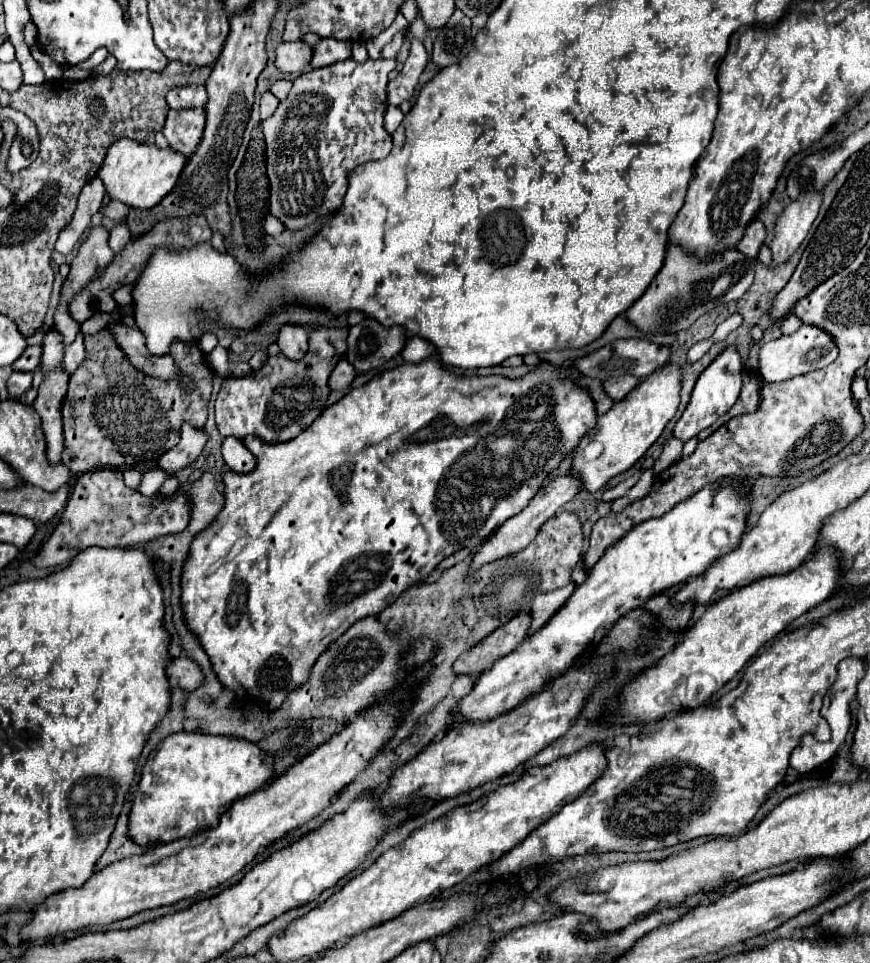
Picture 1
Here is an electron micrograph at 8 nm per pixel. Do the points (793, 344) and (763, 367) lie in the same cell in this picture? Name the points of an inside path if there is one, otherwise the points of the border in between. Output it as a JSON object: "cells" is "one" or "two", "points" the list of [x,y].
{"cells":"one","points":[[792,352]]}

